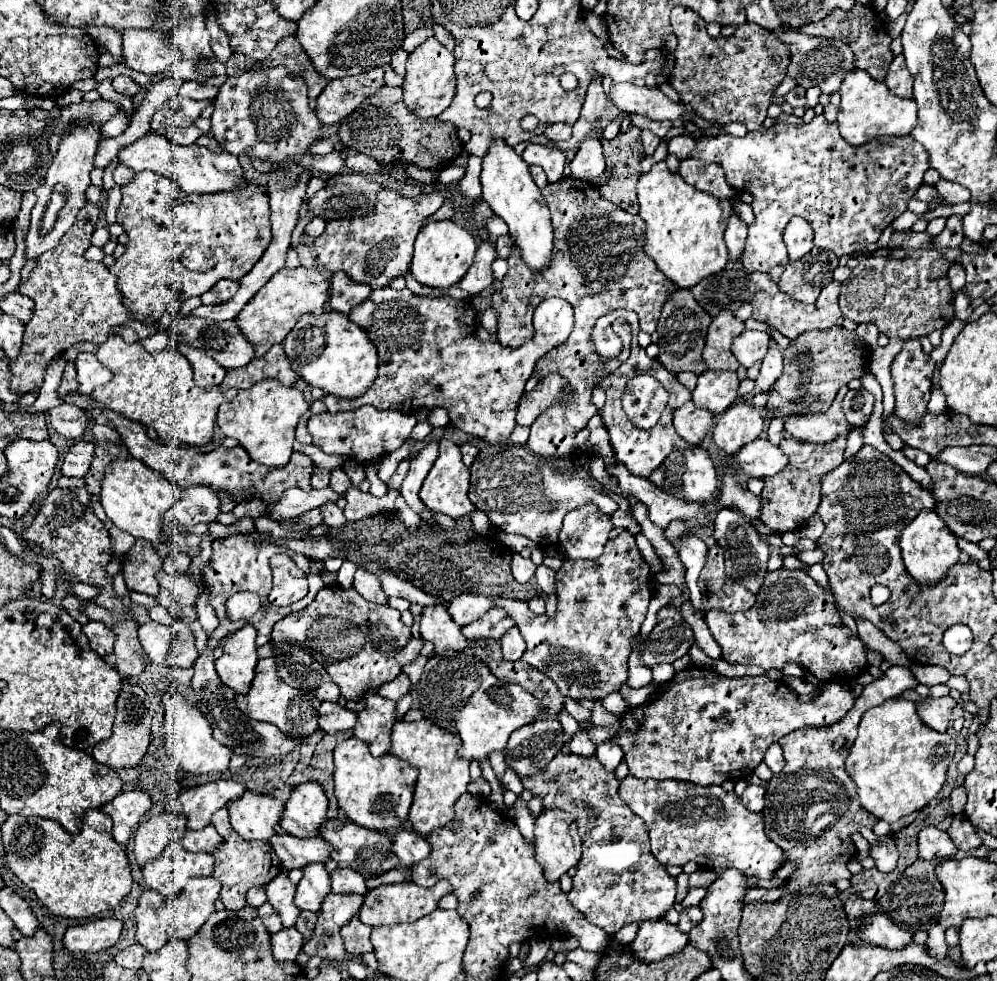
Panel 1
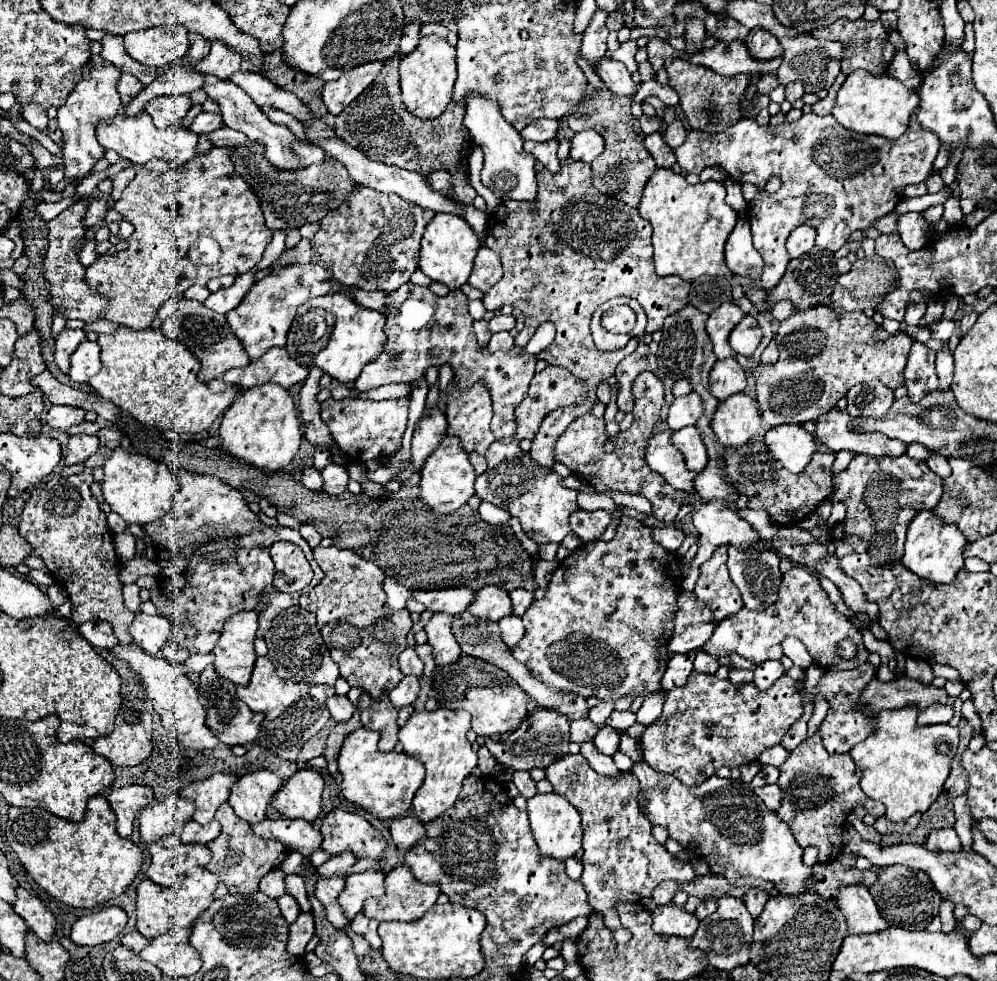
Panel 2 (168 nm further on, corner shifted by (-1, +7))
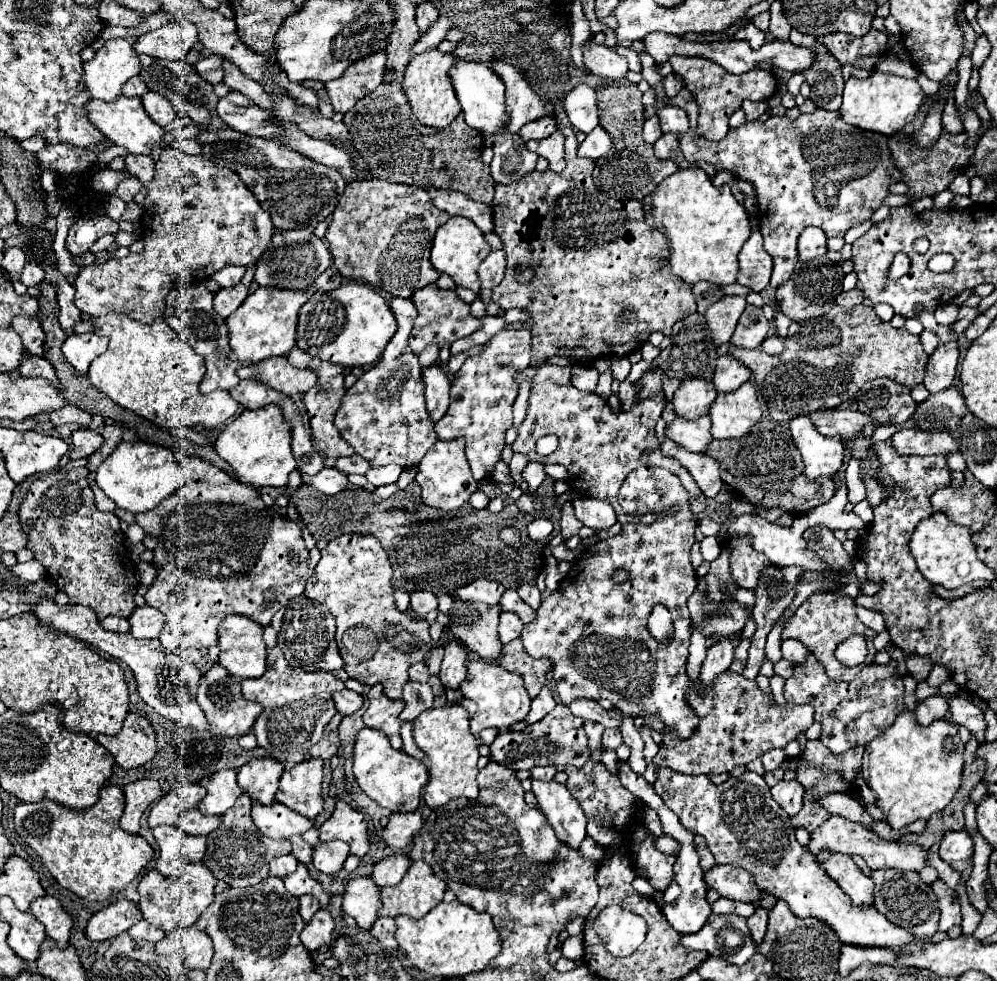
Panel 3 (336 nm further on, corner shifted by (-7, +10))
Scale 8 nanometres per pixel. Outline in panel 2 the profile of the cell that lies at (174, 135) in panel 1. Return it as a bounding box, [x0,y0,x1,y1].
[190,113,224,133]

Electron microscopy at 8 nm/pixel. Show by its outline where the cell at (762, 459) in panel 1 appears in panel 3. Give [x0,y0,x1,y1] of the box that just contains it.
[790,416,844,476]

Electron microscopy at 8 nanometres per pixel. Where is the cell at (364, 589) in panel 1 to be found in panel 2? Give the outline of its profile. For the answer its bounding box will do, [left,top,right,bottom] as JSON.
[384,577,412,609]

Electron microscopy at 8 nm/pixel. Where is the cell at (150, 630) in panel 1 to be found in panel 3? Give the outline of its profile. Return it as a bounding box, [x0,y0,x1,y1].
[128,606,164,638]

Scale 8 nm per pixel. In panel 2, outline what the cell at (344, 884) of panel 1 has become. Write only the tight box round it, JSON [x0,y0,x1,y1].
[316,853,356,877]

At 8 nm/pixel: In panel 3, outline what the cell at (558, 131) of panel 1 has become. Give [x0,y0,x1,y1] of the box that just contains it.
[518,114,558,142]

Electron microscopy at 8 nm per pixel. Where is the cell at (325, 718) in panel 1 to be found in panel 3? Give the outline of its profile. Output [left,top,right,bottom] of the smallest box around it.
[334,690,364,716]

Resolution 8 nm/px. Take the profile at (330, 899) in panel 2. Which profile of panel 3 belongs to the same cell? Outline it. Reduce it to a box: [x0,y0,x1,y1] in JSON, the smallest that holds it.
[342,878,380,930]

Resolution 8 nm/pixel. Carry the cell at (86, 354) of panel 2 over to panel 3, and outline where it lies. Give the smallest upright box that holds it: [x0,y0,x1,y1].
[62,332,108,374]

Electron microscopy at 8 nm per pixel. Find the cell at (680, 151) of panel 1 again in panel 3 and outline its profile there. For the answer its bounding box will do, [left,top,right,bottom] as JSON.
[658,104,690,136]

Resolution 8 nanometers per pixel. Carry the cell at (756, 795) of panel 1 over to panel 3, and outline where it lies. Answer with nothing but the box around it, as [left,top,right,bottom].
[770,780,804,816]

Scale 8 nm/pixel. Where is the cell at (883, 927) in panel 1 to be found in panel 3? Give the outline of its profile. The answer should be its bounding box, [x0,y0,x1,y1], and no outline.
[822,854,874,908]

